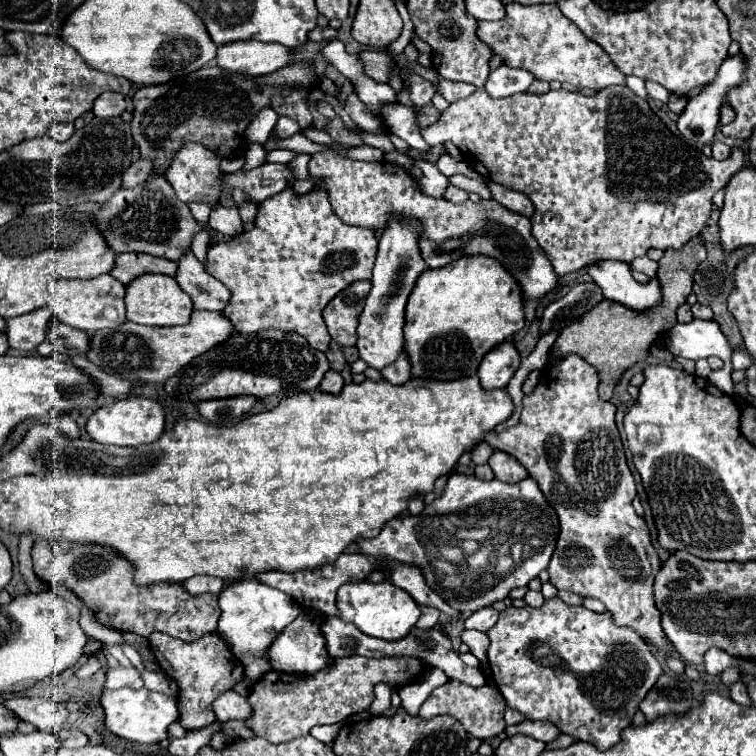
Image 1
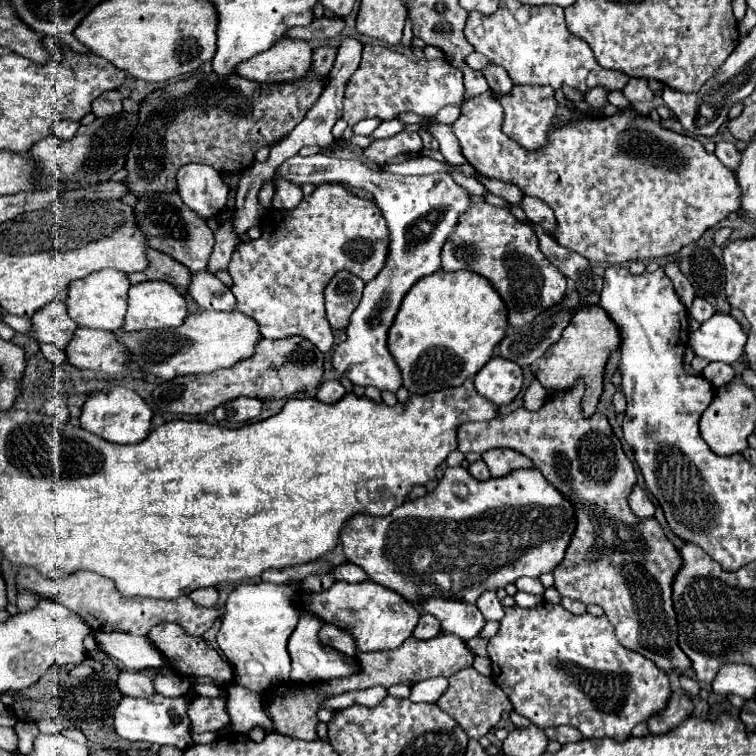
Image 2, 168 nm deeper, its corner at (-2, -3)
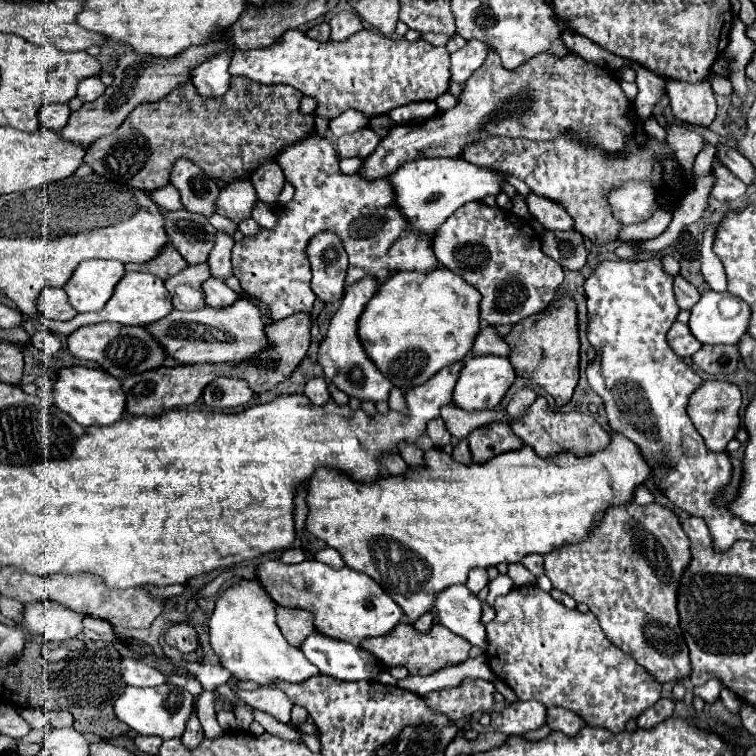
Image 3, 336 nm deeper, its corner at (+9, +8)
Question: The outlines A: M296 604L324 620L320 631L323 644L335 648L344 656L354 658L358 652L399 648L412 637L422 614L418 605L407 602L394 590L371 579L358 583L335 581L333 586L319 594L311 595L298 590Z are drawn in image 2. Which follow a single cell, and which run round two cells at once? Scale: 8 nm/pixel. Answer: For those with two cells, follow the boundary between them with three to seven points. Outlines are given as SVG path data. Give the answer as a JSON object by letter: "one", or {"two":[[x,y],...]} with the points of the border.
{"A":{"two":[[324,623],[333,623],[346,631],[354,639],[358,651]]}}

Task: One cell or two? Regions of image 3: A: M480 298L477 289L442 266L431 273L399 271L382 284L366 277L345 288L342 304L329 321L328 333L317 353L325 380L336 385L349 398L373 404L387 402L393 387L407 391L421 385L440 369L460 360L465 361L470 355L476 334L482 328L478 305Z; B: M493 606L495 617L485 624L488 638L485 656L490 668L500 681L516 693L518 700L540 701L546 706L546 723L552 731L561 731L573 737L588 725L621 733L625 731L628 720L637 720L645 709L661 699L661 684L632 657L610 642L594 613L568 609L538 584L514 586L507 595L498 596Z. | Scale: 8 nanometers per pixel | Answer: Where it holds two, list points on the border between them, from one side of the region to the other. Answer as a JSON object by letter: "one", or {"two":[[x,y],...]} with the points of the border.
{"A":{"two":[[381,284],[364,305],[357,318],[356,335],[367,358],[393,386]]},"B":{"two":[[547,708],[549,706],[569,708],[586,724]]}}

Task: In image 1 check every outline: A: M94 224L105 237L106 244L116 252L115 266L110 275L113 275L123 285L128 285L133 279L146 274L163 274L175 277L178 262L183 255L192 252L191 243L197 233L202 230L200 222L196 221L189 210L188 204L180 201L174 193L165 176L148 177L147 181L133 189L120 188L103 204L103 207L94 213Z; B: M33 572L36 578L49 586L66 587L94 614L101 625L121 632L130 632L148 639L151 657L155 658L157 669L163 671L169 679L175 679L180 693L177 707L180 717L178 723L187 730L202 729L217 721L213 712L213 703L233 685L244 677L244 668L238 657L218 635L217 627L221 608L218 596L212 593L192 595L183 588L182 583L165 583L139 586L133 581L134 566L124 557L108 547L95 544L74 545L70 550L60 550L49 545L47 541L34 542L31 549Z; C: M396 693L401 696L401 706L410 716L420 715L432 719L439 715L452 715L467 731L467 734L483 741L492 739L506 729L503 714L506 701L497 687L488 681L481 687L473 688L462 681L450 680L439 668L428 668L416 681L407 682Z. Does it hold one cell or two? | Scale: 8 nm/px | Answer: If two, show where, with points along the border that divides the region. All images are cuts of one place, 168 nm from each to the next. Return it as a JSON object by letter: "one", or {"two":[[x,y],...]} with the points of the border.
{"A":{"two":[[118,254],[128,251],[145,252],[177,262]]},"B":{"two":[[216,632],[207,633],[195,640],[189,641],[160,631],[153,632],[148,638]]},"C":{"two":[[449,680],[440,684],[426,698],[420,705],[419,714]]}}

